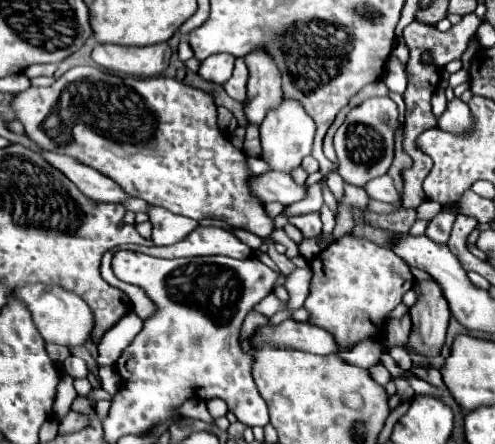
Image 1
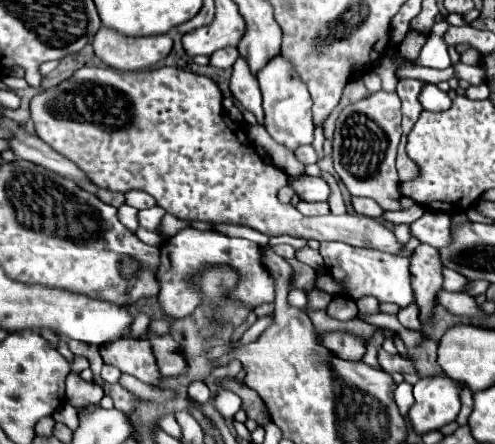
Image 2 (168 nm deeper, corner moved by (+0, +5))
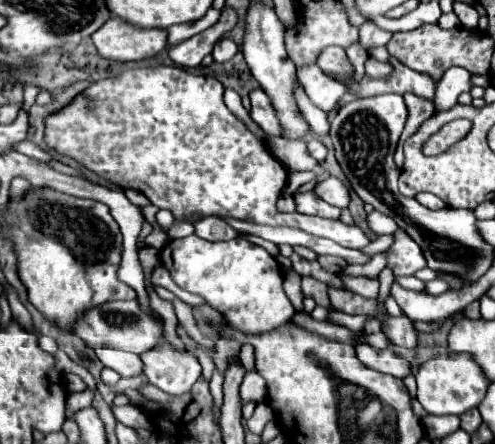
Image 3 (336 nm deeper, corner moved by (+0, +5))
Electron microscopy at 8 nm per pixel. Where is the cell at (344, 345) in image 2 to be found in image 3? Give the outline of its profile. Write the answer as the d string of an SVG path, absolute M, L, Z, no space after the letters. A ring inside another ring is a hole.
M356 344L354 350L356 350L356 356L362 364L366 364L378 372L384 372L384 374L390 374L396 378L404 378L406 374L410 374L410 364L404 358L396 356L390 348L378 350L368 344L360 344L360 346Z

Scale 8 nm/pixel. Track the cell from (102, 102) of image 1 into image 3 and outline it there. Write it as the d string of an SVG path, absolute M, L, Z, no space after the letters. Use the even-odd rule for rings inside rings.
M180 66L134 68L114 78L102 78L90 84L70 104L44 118L44 140L48 148L76 160L106 182L124 188L140 190L148 200L166 208L176 220L192 220L194 216L228 216L264 226L288 226L304 230L312 236L330 238L344 248L364 248L370 238L356 224L306 216L298 212L278 212L276 200L286 184L286 168L268 152L236 116L230 114L224 100L224 86L212 76L198 76Z

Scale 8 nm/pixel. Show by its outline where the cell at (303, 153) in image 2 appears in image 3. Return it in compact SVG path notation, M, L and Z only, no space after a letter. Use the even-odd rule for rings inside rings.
M312 138L306 146L308 146L308 154L310 154L312 158L316 158L318 162L322 162L322 160L326 158L326 148L324 148L324 144L322 144L320 140Z

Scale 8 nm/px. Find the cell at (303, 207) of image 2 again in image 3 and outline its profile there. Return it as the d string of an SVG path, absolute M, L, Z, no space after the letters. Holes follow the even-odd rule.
M314 192L294 194L294 200L296 200L296 210L302 214L312 214L312 216L322 216L322 218L340 218L340 208L330 206L328 202L318 198ZM326 212L330 212L330 214L326 214Z

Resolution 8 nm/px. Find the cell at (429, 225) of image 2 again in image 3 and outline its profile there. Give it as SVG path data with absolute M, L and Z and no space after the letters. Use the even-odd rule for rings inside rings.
M386 234L386 236L378 236L378 238L374 238L372 240L372 246L370 248L362 248L362 252L366 252L366 254L370 254L370 256L374 256L376 252L384 252L384 250L388 250L390 248L390 244L394 242L394 234Z

